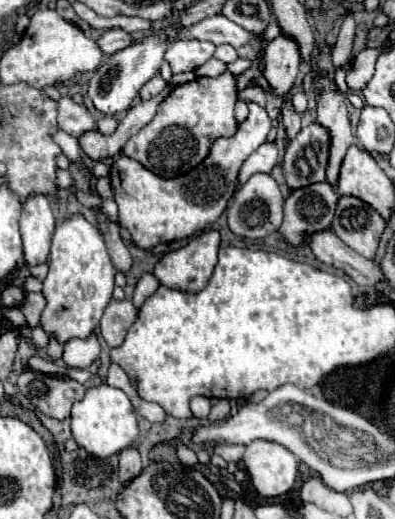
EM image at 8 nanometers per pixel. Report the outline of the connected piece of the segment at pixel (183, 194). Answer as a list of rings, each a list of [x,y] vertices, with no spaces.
[[[252,101],[248,103],[248,107],[250,115],[246,121],[242,121],[236,135],[228,139],[216,139],[208,157],[188,175],[176,179],[162,179],[126,155],[120,155],[116,159],[110,169],[110,179],[114,189],[114,201],[120,209],[118,219],[122,227],[132,233],[132,239],[140,249],[152,249],[158,243],[190,237],[198,231],[208,229],[222,215],[238,185],[238,171],[242,163],[266,141],[272,127],[272,121],[264,107]]]

